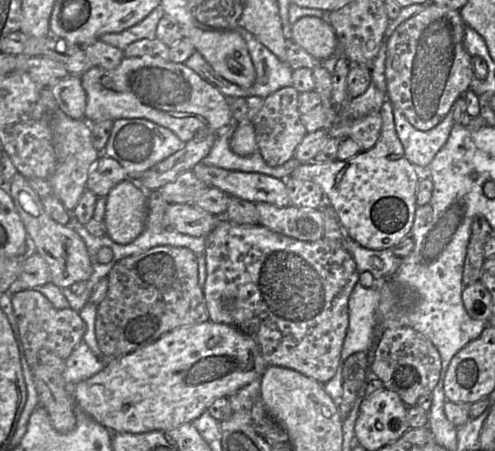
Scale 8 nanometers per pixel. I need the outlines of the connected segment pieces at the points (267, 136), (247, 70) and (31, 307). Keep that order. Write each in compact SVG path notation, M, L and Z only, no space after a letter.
M293 86L277 90L264 99L262 108L252 121L258 152L271 167L281 166L294 158L297 146L307 134L300 118L298 94L299 92Z
M198 27L181 28L183 38L188 38L211 67L227 81L243 89L250 88L255 80L255 69L250 58L247 44L235 29L202 30Z
M26 289L11 295L11 303L19 329L20 339L24 347L24 354L31 370L41 348L48 349L66 360L74 348L83 341L86 326L79 314L73 309L57 309L38 289Z

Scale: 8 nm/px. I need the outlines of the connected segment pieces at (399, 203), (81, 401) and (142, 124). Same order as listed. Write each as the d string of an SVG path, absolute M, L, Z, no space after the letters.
M386 99L380 110L381 133L376 144L348 160L301 163L291 177L317 184L337 213L346 235L371 250L393 248L410 235L417 209L417 185L422 171L405 156L393 117L392 103Z
M206 321L173 329L152 343L139 348L118 359L106 363L104 368L92 377L77 383L73 389L74 404L92 417L95 421L108 428L113 433L141 434L151 431L167 431L182 424L191 423L194 419L205 412L208 406L219 397L230 397L239 389L249 384L256 378L261 378L268 365L264 361L257 343L248 335L242 333L235 327Z
M124 118L114 120L102 154L118 161L124 168L127 179L137 182L145 171L180 150L184 144L171 130L150 120Z

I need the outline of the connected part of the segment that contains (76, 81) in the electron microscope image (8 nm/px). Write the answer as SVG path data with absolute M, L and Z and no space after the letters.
M69 74L48 87L62 112L73 119L84 119L86 93L80 77Z

